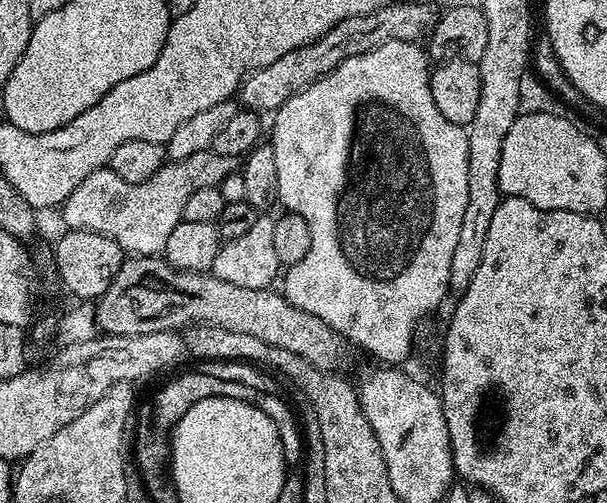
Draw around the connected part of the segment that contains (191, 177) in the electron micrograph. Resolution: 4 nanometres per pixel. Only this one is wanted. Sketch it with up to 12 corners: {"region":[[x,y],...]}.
{"region":[[210,150],[140,184],[99,168],[61,206],[68,229],[159,256],[185,202],[236,161]]}

